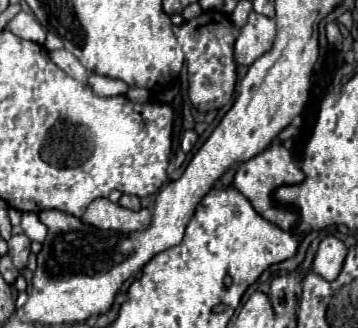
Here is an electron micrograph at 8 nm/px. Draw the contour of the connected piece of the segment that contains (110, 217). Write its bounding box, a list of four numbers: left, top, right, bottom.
[82,199,152,233]

